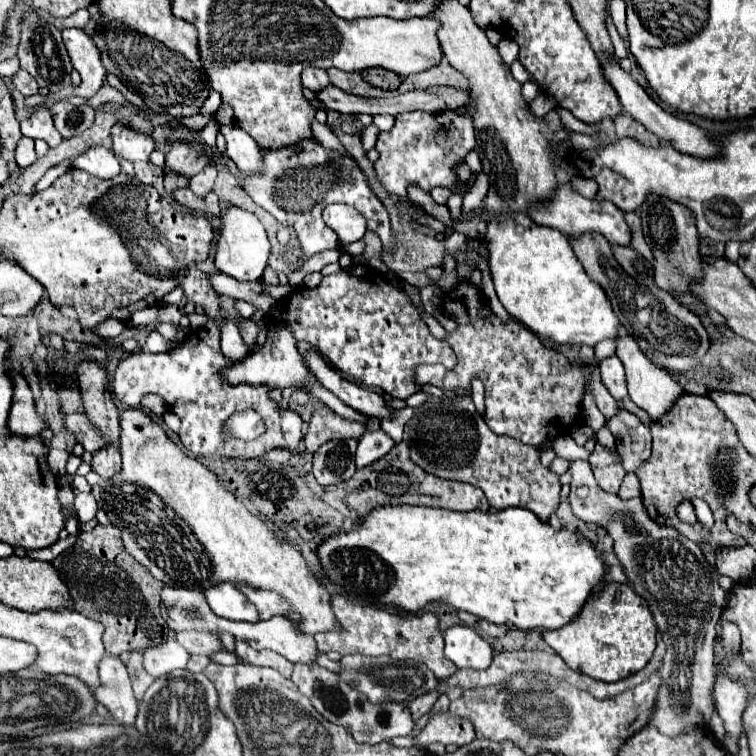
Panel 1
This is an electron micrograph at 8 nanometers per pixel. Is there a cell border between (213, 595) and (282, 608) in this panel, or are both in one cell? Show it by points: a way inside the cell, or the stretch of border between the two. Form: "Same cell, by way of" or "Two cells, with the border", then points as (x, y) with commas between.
Two cells, with the border (238, 587), (255, 605), (261, 620)

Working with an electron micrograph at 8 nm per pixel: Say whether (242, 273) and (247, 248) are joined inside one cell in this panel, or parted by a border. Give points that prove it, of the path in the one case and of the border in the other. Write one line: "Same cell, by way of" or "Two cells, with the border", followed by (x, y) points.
Same cell, by way of (246, 261)

